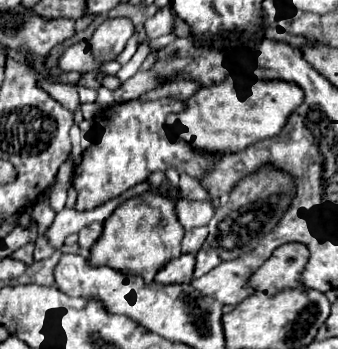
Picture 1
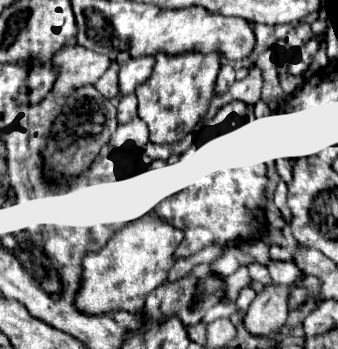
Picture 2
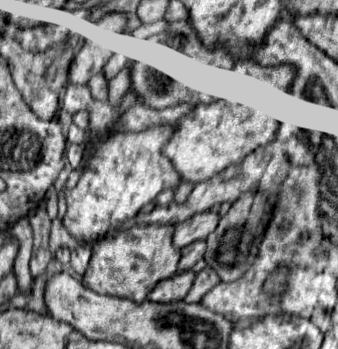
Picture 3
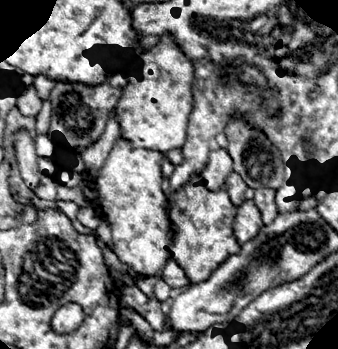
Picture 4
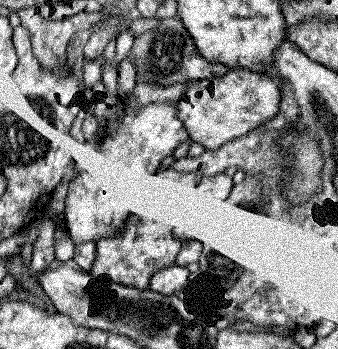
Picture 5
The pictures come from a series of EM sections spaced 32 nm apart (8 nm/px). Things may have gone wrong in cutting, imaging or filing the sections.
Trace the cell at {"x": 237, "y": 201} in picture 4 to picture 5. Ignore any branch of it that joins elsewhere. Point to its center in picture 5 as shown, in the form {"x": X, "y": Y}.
{"x": 191, "y": 251}

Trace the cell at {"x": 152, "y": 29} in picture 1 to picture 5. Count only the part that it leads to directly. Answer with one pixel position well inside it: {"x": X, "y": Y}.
{"x": 147, "y": 7}

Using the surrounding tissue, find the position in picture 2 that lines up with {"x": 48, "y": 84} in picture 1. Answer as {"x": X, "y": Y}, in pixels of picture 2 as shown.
{"x": 324, "y": 266}

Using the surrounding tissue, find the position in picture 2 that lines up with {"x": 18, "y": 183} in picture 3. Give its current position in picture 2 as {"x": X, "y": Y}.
{"x": 323, "y": 173}

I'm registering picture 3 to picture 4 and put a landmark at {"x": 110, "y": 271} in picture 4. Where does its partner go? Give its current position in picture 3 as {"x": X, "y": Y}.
{"x": 48, "y": 194}

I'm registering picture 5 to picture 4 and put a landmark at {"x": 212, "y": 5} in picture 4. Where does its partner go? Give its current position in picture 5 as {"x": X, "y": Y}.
{"x": 337, "y": 96}

